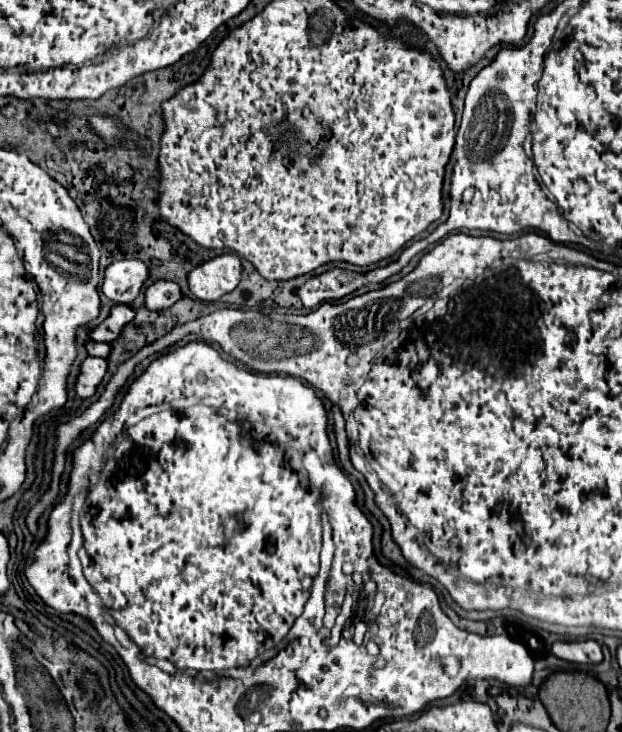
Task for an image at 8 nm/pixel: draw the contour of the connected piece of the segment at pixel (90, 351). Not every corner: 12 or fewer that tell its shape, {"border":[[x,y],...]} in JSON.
{"border":[[87,341],[85,349],[91,357],[107,357],[107,343]]}

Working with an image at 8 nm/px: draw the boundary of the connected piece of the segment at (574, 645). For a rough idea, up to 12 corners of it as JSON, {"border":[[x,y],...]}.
{"border":[[557,641],[553,655],[573,663],[601,663],[597,641]]}

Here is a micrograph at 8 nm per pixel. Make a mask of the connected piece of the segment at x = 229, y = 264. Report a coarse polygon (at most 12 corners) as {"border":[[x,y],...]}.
{"border":[[219,255],[189,277],[191,293],[217,301],[241,279],[237,255]]}

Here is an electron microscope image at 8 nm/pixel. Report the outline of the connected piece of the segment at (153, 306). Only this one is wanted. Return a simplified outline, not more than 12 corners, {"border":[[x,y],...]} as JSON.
{"border":[[155,281],[145,289],[151,311],[171,307],[181,299],[179,285]]}

